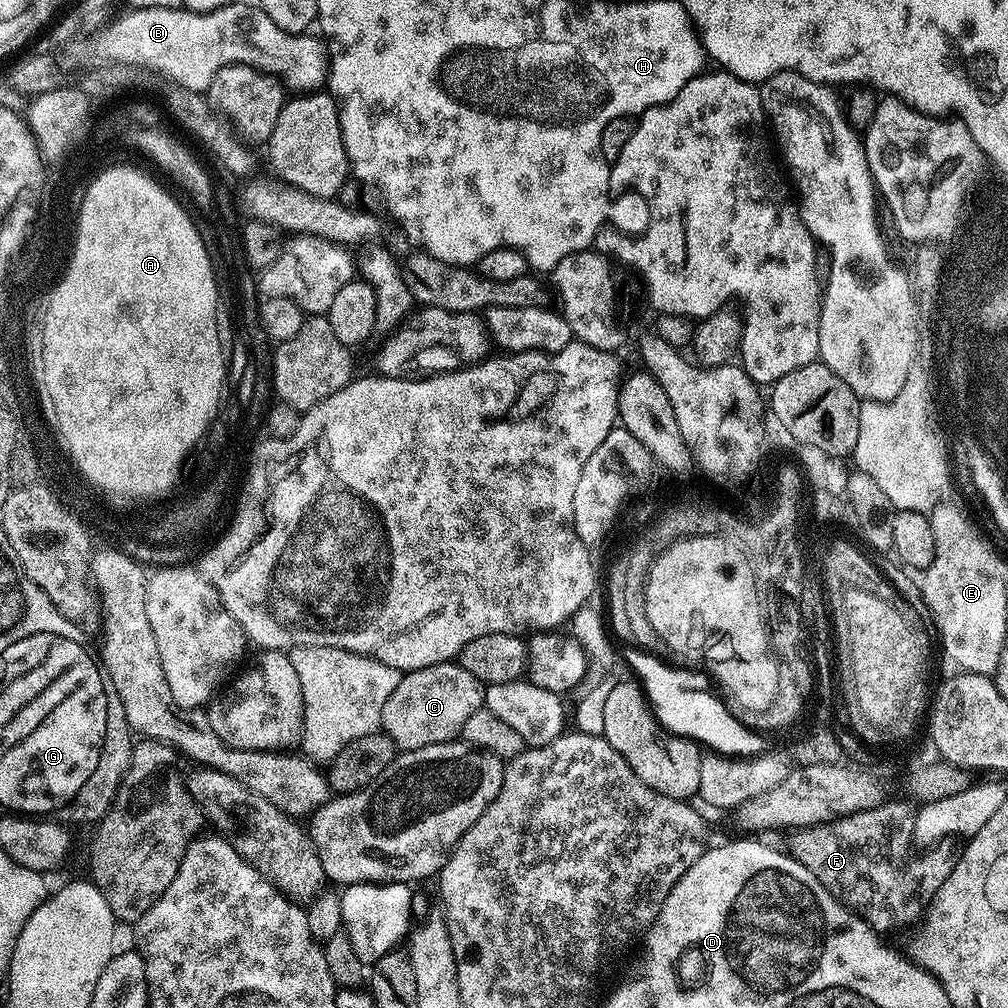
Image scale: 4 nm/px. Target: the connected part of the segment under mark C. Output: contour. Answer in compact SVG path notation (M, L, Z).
M459 662L435 664L401 675L394 694L382 706L380 728L395 742L397 749L409 752L431 744L445 744L463 733L470 714L484 707L485 685Z

